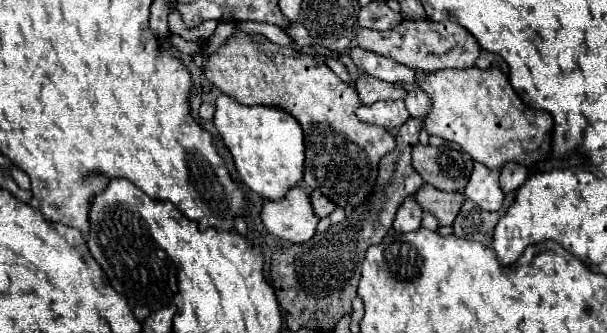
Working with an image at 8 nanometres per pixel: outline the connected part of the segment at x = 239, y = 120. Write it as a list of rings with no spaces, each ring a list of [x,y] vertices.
[[[220,95],[216,99],[214,125],[234,157],[240,179],[254,193],[276,201],[282,199],[286,191],[302,179],[304,133],[292,115],[284,115],[284,111],[276,111],[276,107],[244,107],[232,97]]]

